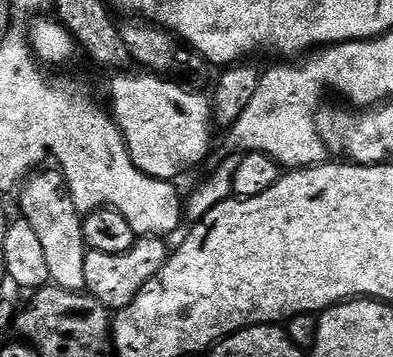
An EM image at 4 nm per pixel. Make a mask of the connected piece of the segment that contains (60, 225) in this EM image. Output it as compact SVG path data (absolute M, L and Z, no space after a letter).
M46 170L35 171L21 185L22 197L18 200L22 207L21 219L26 220L28 226L32 226L32 231L40 241L48 266L50 284L69 292L85 293L84 258L88 249L82 233L82 216L66 190L66 179L62 177L62 173L57 170L42 171Z

